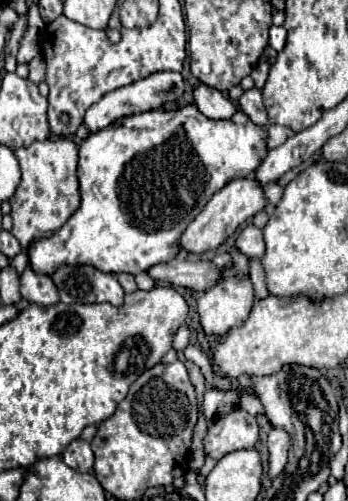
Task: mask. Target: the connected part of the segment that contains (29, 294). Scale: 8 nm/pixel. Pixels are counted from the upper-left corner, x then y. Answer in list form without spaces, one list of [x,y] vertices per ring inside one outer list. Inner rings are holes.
[[[25,268],[21,274],[21,296],[23,300],[45,308],[59,302],[59,292],[53,280],[49,276],[35,274],[31,268]]]

